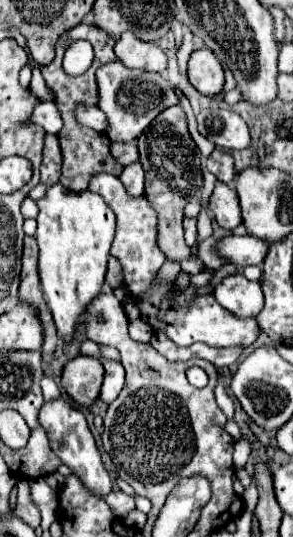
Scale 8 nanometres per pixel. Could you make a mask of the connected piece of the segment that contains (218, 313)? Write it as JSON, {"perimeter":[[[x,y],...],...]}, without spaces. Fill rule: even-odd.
{"perimeter":[[[97,173],[91,179],[89,189],[93,193],[99,193],[117,215],[117,235],[111,247],[111,255],[117,257],[117,261],[121,263],[123,283],[129,289],[131,299],[135,299],[141,311],[141,319],[153,331],[165,331],[169,339],[179,347],[189,347],[197,341],[207,343],[211,347],[249,347],[257,341],[259,327],[255,319],[237,319],[235,315],[219,307],[215,297],[197,295],[193,299],[193,285],[187,285],[183,291],[177,291],[175,281],[155,283],[157,273],[165,263],[165,255],[157,245],[157,211],[151,207],[145,195],[129,195],[119,177],[109,173]]]}

